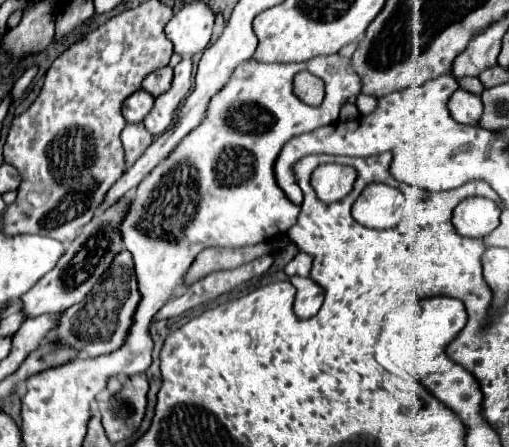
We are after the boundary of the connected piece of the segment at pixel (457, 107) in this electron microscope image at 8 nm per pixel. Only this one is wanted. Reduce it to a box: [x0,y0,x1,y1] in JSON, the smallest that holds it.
[448,88,482,126]

